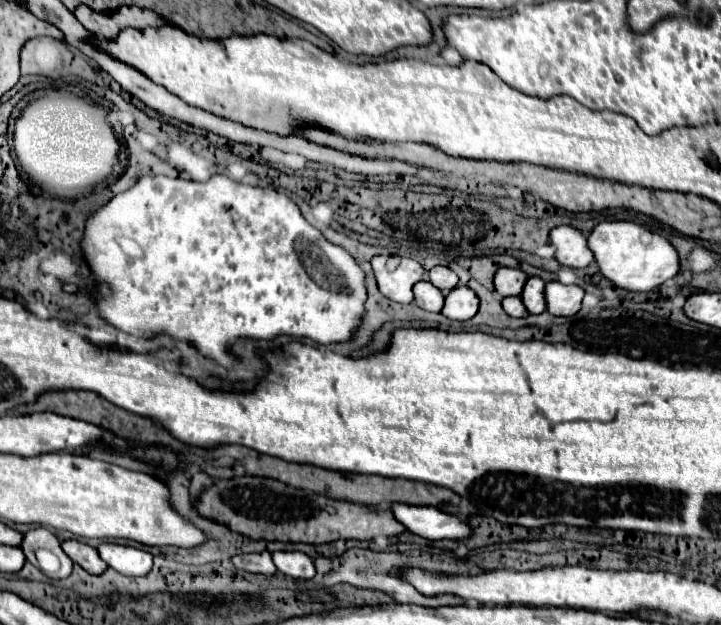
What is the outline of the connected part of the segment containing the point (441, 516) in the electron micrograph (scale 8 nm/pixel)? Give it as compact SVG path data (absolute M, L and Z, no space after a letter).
M395 503L391 511L407 531L421 535L425 539L467 539L471 537L471 525L467 519L451 517L449 513L439 513L431 507L413 507Z

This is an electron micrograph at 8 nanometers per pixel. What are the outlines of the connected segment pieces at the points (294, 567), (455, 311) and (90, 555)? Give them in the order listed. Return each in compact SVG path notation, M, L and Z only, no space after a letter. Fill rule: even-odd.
M275 551L273 553L273 563L275 567L295 579L311 579L315 577L315 567L313 559L305 553L299 551Z
M457 285L445 297L445 305L441 313L455 321L467 321L477 313L477 309L479 309L479 297L475 295L475 291L471 287Z
M69 539L69 541L63 541L61 547L73 559L73 563L81 565L87 573L101 575L107 569L107 563L99 557L97 549L91 547L91 545L87 545L87 543L83 543L83 541Z

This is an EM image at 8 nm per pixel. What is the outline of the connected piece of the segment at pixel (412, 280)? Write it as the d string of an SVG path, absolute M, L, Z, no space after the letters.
M377 255L371 259L371 267L377 279L379 291L397 303L413 301L413 285L423 279L423 267L399 255Z

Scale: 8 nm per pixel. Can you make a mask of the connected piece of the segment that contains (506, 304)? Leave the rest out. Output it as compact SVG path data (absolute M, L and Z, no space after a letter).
M505 297L503 299L503 309L511 317L527 317L529 315L523 301L521 301L521 297Z

